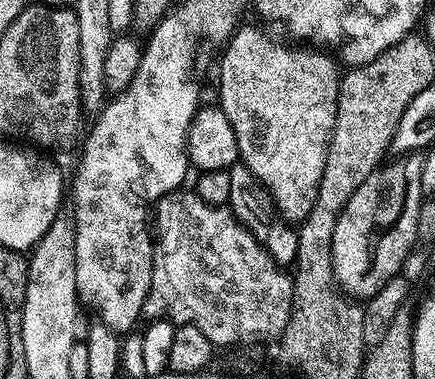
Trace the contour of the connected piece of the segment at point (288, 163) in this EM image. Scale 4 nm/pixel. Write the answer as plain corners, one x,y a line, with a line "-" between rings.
241,25
229,36
219,55
219,106
223,113
227,113
231,129
235,129
240,162
244,163
247,169
251,169
253,176
269,190
269,196
273,198
277,212
290,225
304,223
315,205
315,197
321,188
329,142
335,129
337,90
341,88
338,64
328,54
315,49
305,50
309,51
291,51
283,44
268,39
259,28

